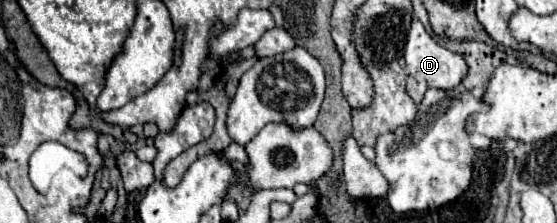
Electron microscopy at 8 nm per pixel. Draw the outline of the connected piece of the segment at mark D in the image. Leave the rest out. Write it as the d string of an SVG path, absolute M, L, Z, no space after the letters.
M416 19L412 21L412 27L408 31L408 41L406 41L406 51L404 51L404 59L406 59L406 89L408 95L420 103L422 95L426 93L426 89L434 87L434 89L454 89L460 85L462 77L466 75L466 61L460 55L454 55L452 51L448 51L446 47L442 47L432 35L428 35L428 31L424 29L424 25Z

